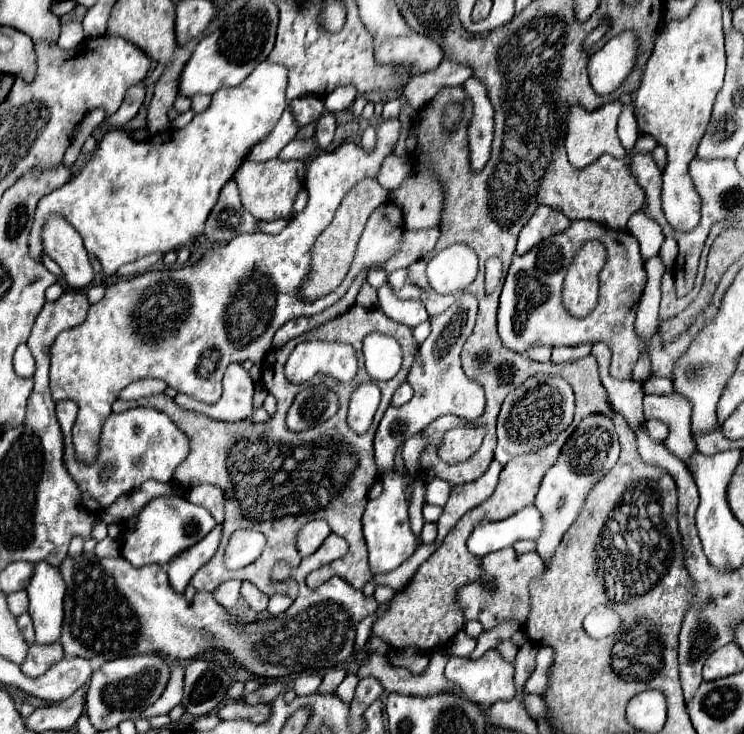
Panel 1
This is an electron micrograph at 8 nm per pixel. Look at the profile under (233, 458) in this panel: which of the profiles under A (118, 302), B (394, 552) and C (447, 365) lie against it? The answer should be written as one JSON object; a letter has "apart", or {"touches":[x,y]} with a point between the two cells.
{"A":{"touches":[265,355]},"B":{"touches":[364,539]},"C":{"touches":[374,438]}}

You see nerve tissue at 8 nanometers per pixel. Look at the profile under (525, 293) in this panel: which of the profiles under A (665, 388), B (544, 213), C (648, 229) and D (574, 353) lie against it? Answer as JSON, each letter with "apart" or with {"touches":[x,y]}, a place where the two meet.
{"A":{"touches":[661,376]},"B":{"touches":[542,240]},"C":{"touches":[637,242]},"D":{"touches":[573,345]}}

